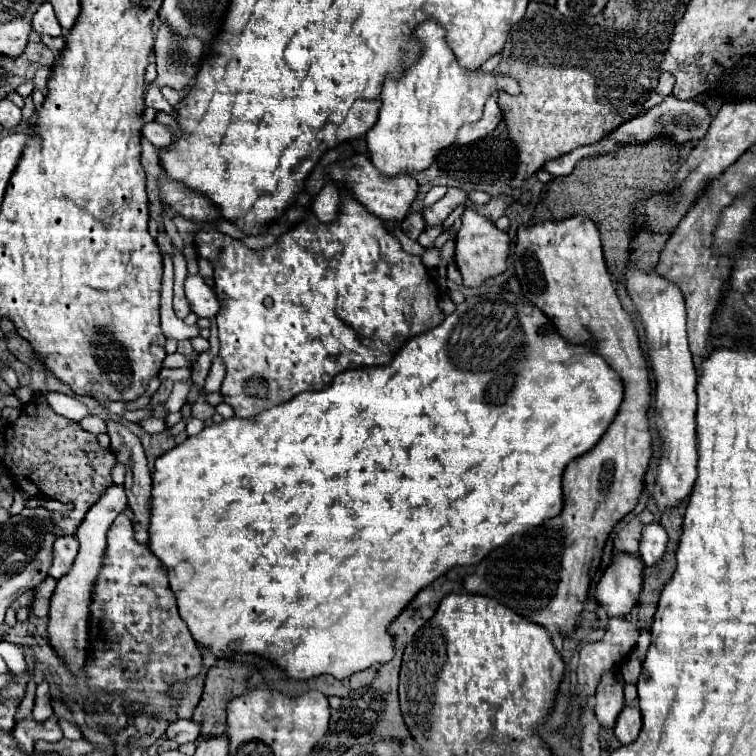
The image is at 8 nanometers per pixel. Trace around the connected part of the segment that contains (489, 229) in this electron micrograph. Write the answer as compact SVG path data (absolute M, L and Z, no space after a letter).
M466 208L462 216L462 228L456 234L456 258L454 258L462 274L464 286L478 286L486 278L502 274L506 270L506 258L508 258L508 234L498 230L484 216Z

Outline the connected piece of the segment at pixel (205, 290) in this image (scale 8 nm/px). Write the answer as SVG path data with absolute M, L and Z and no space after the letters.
M200 274L188 276L184 282L184 288L186 288L186 298L190 302L190 308L196 316L204 316L204 318L216 316L216 312L220 310L218 298L212 292L212 288L206 286L206 282Z

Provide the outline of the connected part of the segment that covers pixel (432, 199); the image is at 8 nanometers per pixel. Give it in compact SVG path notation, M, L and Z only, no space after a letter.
M434 186L430 191L424 196L423 205L424 208L431 206L436 203L440 198L442 198L447 191L445 186Z

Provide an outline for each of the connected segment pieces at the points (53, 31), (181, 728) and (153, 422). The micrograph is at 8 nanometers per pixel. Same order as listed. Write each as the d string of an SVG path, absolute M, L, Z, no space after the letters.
M50 2L42 4L40 10L34 14L34 20L32 20L32 28L38 32L38 34L46 34L46 36L62 36L62 28L54 16L54 8Z
M176 720L168 726L166 734L178 744L186 744L186 742L196 742L200 738L200 728L198 722L194 720Z
M146 418L146 420L140 422L140 426L150 434L164 432L166 430L166 418Z

